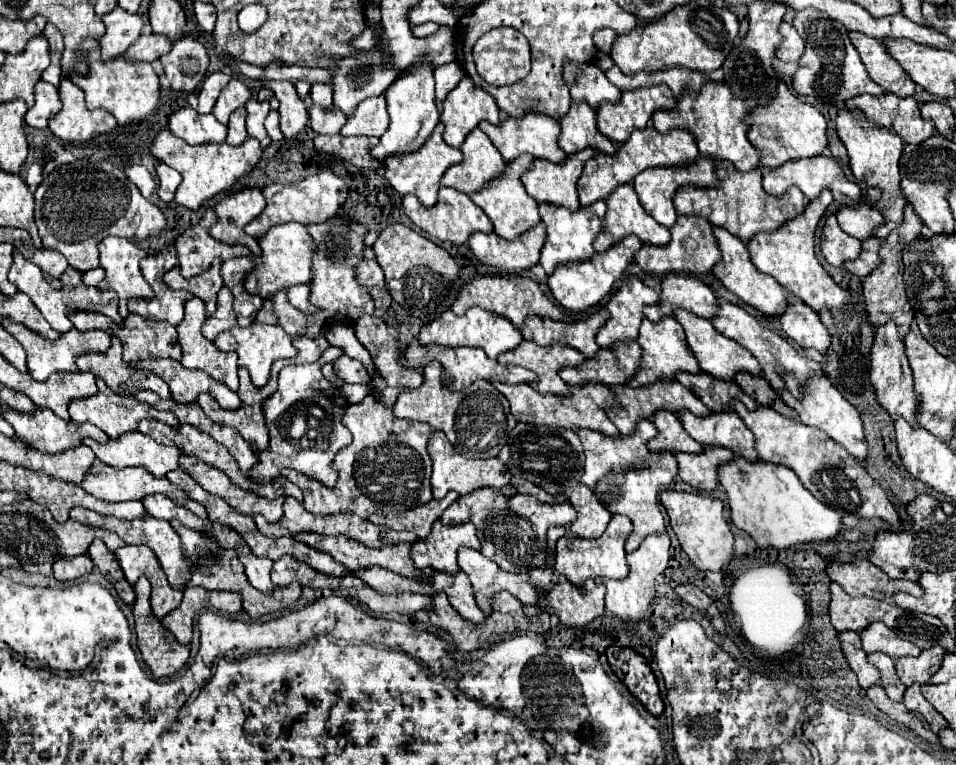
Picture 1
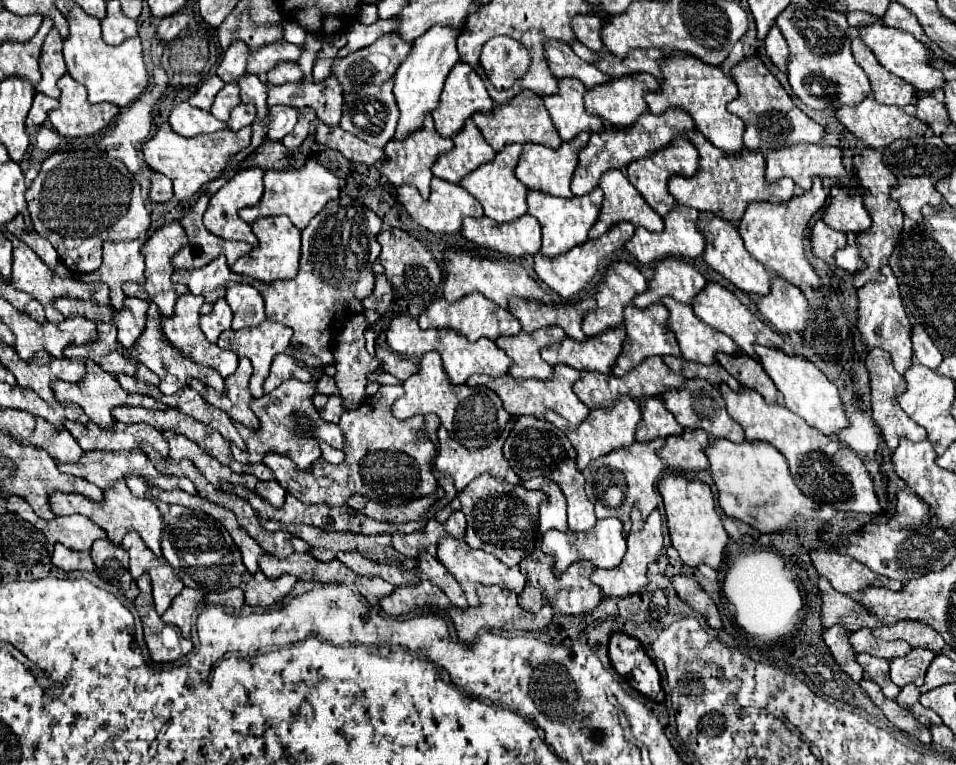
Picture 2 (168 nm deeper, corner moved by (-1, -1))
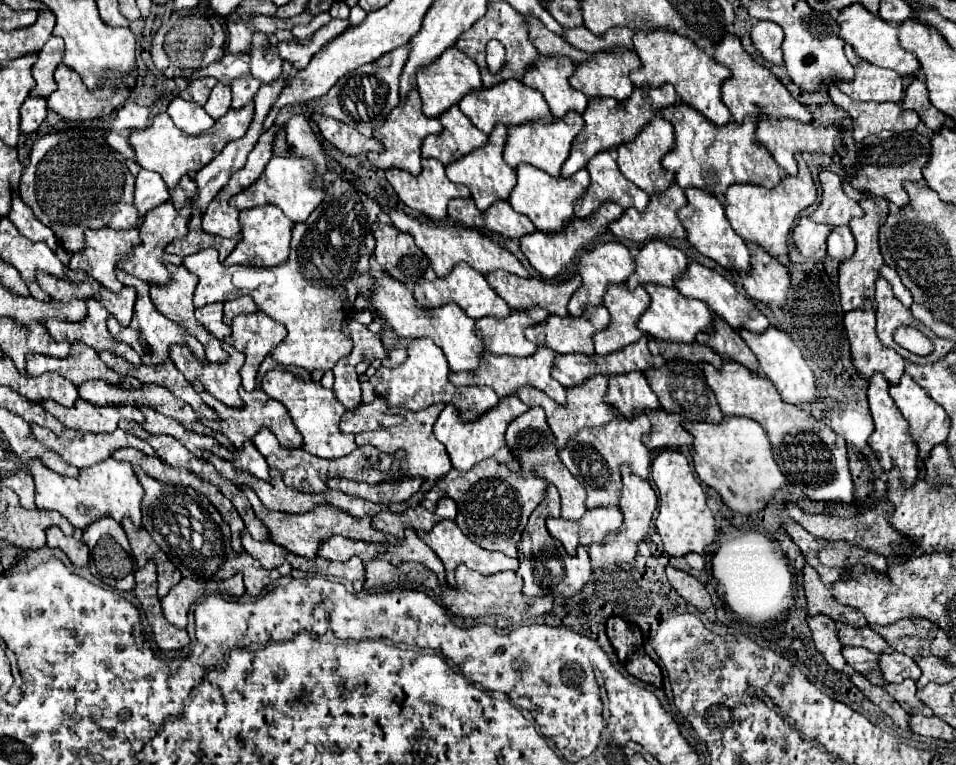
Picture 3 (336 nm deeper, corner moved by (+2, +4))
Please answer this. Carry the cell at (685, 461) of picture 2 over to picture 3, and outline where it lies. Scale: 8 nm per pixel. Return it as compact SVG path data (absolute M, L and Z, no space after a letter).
M645 412L651 420L651 432L643 436L643 444L649 450L681 448L693 442L693 436L683 428L683 420L677 412Z

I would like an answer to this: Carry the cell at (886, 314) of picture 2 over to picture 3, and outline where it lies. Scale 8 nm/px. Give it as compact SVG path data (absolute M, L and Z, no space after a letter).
M867 306L865 310L847 312L845 318L843 318L843 326L845 326L845 332L847 332L847 340L851 344L851 360L853 360L853 368L857 370L857 374L861 378L869 380L873 372L879 372L879 374L883 374L883 378L891 386L899 384L899 380L903 376L905 360L895 350L889 350L887 346L883 346L881 340L877 338L877 334L875 334L875 312L871 310L871 306Z

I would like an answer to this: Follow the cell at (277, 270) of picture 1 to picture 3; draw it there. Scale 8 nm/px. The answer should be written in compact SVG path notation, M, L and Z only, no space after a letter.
M257 206L249 210L241 210L239 216L241 224L241 240L235 250L227 256L225 264L243 264L243 266L279 266L289 256L289 242L291 242L291 220L281 212L277 206Z

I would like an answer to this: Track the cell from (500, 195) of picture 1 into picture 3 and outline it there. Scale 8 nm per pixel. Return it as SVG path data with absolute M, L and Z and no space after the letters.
M495 124L493 132L489 134L489 140L481 148L469 152L463 158L449 162L445 166L449 180L453 180L455 184L465 184L471 190L471 198L475 200L479 210L489 208L495 200L505 200L507 194L511 194L511 188L515 186L515 170L503 160L503 148L505 148L505 140L507 140L505 130L507 128L503 124Z

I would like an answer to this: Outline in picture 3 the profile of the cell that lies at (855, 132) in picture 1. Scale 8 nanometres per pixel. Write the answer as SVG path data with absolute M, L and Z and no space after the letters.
M867 196L865 200L859 202L861 208L863 208L863 218L853 218L849 222L849 228L857 240L857 250L855 254L849 258L849 260L843 260L841 266L839 266L839 278L837 278L837 286L839 286L839 300L841 300L841 308L843 312L849 312L849 310L855 310L855 308L863 308L865 306L865 300L871 302L871 308L877 310L875 306L875 280L879 278L879 268L883 264L883 256L879 252L879 226L885 224L885 218L889 214L889 204L887 200L879 200L875 196Z

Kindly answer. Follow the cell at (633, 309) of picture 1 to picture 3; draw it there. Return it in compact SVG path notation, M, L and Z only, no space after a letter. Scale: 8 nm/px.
M603 242L603 244L597 244L593 246L593 250L585 250L579 258L579 276L583 280L581 288L571 296L567 308L569 308L569 314L571 316L579 316L583 312L583 306L585 304L601 304L603 302L603 294L605 290L611 286L611 284L623 284L631 272L635 270L635 264L633 264L633 258L631 258L631 252L625 244L621 242Z

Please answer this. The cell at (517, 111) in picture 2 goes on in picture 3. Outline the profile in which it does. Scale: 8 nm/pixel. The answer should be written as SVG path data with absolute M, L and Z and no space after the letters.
M507 80L491 88L483 88L483 90L479 88L477 92L469 92L459 100L459 108L473 122L473 126L477 126L485 134L489 134L497 122L503 122L505 126L515 126L537 118L551 118L551 112L543 94L535 88L525 86L521 80Z

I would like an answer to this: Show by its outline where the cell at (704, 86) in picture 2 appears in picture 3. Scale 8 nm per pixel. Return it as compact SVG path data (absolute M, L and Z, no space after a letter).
M653 30L653 32L633 32L633 46L635 52L641 58L641 68L633 70L631 82L635 86L661 86L665 82L673 84L679 98L699 110L705 118L715 122L717 126L723 126L729 122L731 114L727 106L721 102L721 84L729 78L729 68L715 62L711 56L707 56L699 46L695 46L691 40L685 36L679 36L677 32L663 32L663 30Z

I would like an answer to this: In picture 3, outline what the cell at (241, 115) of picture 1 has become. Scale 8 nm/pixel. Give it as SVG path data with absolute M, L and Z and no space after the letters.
M247 74L247 76L239 76L229 86L233 90L233 104L231 104L231 108L239 110L239 108L243 108L245 104L249 104L253 100L253 96L259 90L261 82L255 80L251 74Z

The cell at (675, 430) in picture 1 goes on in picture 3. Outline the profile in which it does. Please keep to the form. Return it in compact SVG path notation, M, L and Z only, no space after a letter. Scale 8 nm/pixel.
M627 372L607 378L607 392L603 396L607 404L615 406L623 416L631 418L631 412L645 408L659 408L657 396L651 392L645 376L641 372Z

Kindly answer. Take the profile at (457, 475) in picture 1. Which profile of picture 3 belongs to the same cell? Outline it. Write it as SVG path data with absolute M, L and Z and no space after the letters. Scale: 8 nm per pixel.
M511 394L511 396L501 398L495 408L491 408L489 412L485 412L485 414L479 416L477 420L473 420L473 422L463 422L463 420L459 418L457 408L455 408L453 404L447 404L447 406L443 408L443 412L439 414L437 422L435 422L435 436L437 436L437 440L447 448L447 454L449 454L453 466L455 466L457 470L461 470L461 472L469 470L469 468L475 466L477 462L481 462L481 460L485 460L485 458L491 458L491 456L493 456L495 460L499 460L501 464L505 464L512 472L517 472L520 470L520 462L518 458L515 458L515 456L511 454L511 450L507 448L505 430L507 430L507 426L509 426L517 416L521 416L521 414L527 412L527 410L529 410L529 408L527 408L515 394Z

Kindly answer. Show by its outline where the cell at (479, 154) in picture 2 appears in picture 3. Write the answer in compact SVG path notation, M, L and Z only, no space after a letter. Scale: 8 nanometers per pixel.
M457 106L443 112L439 122L443 124L441 134L429 134L421 144L423 158L435 158L443 164L449 164L453 158L469 154L487 142L487 134L475 128Z

